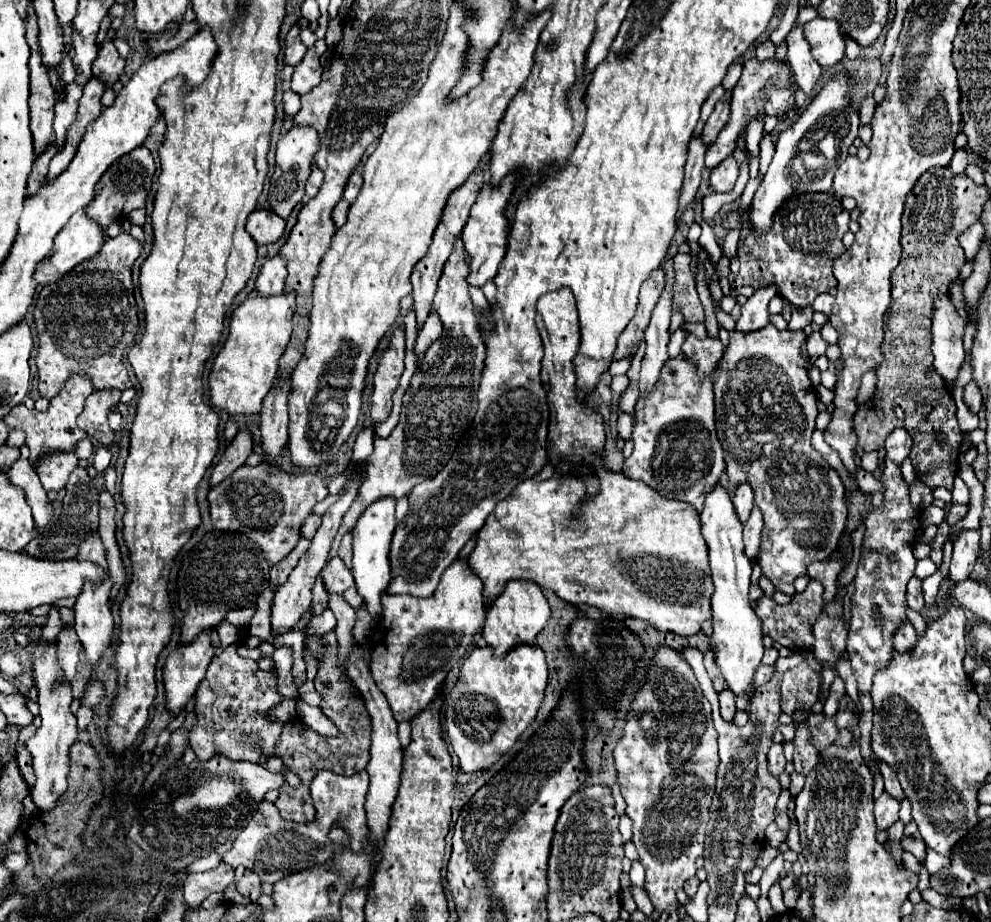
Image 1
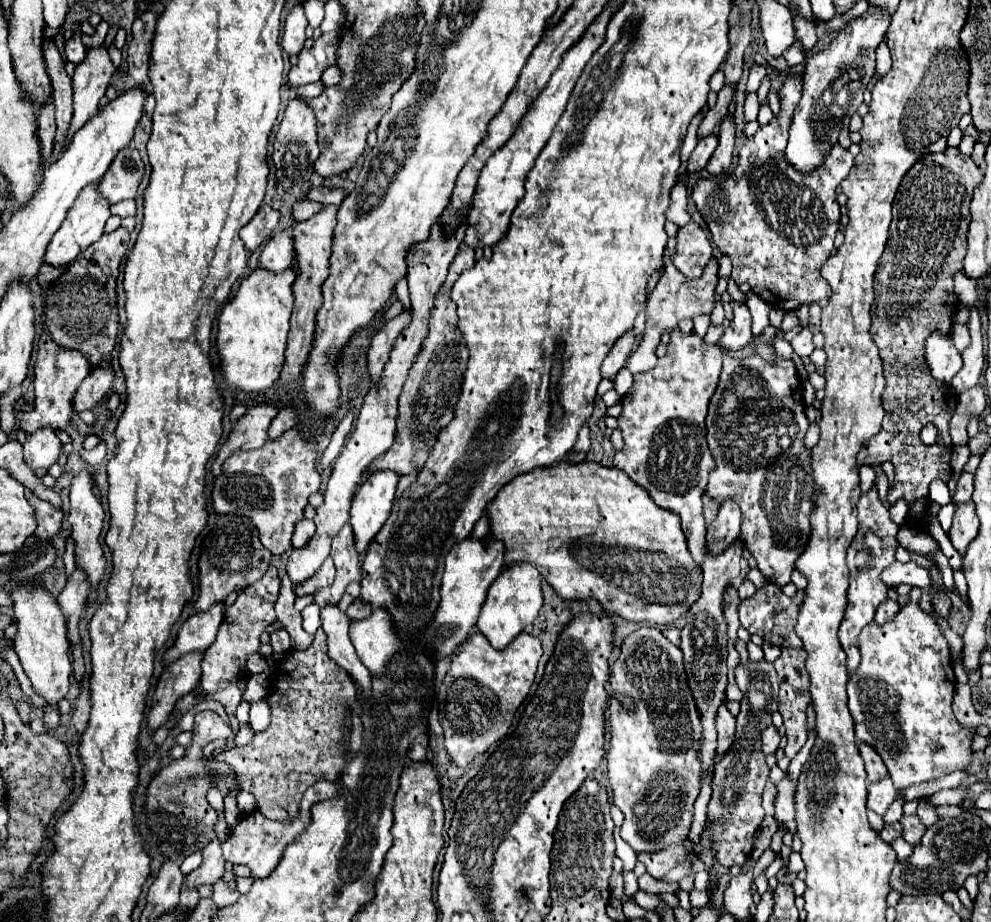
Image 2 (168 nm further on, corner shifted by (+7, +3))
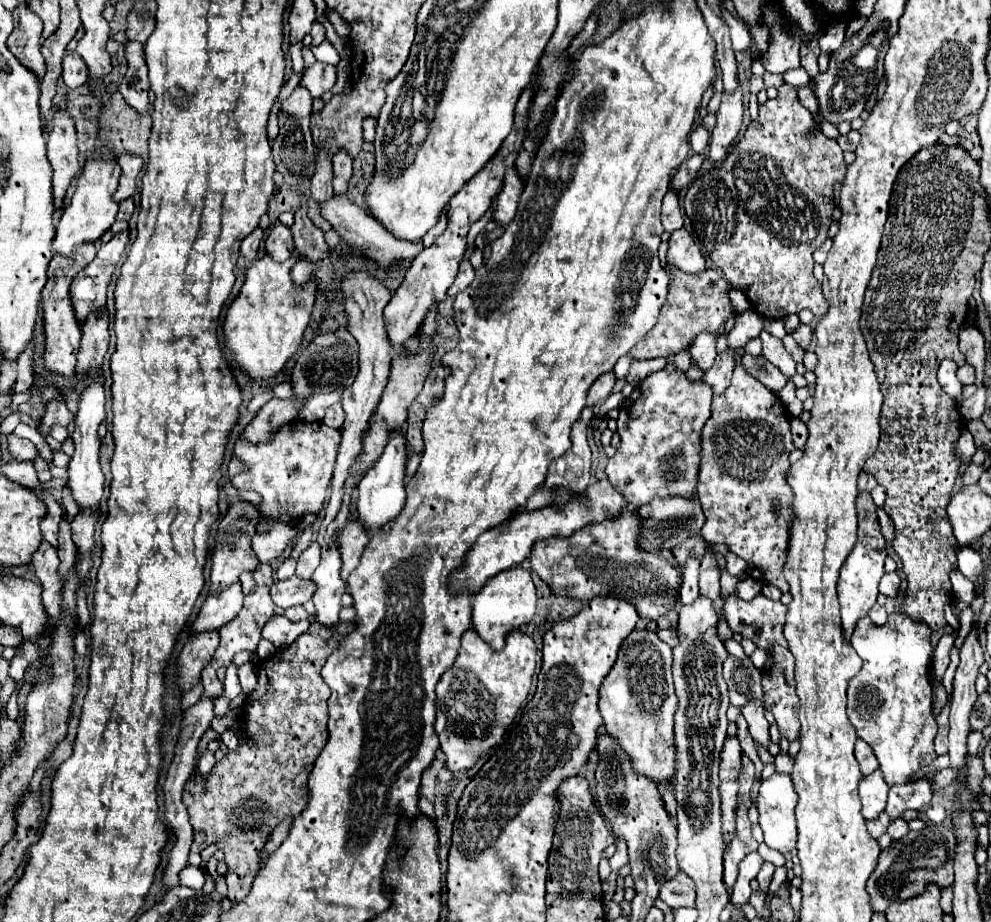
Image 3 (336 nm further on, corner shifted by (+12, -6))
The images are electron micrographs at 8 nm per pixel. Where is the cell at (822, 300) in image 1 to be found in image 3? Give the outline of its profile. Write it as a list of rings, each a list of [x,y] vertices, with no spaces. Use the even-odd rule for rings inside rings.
[[[800,324],[794,332],[792,332],[792,338],[806,350],[810,346],[810,340],[812,340],[812,328],[808,324]]]

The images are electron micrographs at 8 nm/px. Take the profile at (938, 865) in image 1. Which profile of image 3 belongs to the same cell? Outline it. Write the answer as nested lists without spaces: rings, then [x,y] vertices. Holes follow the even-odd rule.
[[[904,818],[892,820],[890,826],[888,826],[888,834],[892,836],[892,840],[900,840],[900,838],[904,838],[908,832],[910,832],[910,828],[908,828],[908,822],[906,822]]]

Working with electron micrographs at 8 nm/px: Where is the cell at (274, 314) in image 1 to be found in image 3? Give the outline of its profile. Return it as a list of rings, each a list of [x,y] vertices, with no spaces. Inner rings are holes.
[[[268,256],[256,260],[246,272],[246,282],[238,298],[228,306],[224,344],[234,352],[234,360],[242,374],[252,380],[266,380],[280,374],[286,360],[298,350],[308,326],[316,286],[308,284],[298,288],[290,282],[290,266],[294,262],[294,256],[288,258],[288,262],[272,262]]]

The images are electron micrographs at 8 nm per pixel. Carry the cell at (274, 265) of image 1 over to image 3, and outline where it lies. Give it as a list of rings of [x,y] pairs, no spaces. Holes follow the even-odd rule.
[[[276,222],[276,226],[272,228],[272,232],[266,238],[266,254],[272,256],[274,262],[284,262],[294,254],[294,242],[292,242],[292,234],[286,226],[282,226],[280,222]]]

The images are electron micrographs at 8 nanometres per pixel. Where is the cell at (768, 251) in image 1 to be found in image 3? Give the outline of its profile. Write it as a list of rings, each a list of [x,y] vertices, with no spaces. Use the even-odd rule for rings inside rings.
[[[782,84],[778,88],[778,96],[774,100],[768,100],[766,104],[760,106],[760,116],[756,122],[752,122],[748,126],[748,130],[742,134],[742,138],[734,144],[732,152],[728,154],[728,158],[724,162],[720,162],[720,166],[712,166],[710,170],[706,170],[704,174],[700,174],[690,186],[688,186],[688,192],[686,192],[686,198],[684,198],[684,208],[686,208],[686,214],[692,222],[692,228],[694,232],[698,234],[702,246],[708,250],[708,256],[710,260],[714,262],[716,268],[720,268],[728,280],[730,286],[734,288],[740,288],[748,300],[752,302],[752,308],[762,314],[764,318],[786,318],[790,314],[798,314],[800,310],[808,308],[814,312],[814,316],[822,318],[828,310],[828,302],[824,300],[822,292],[820,292],[820,284],[816,282],[816,278],[812,276],[812,266],[814,266],[814,250],[818,250],[824,240],[828,238],[828,228],[830,228],[830,222],[832,222],[832,212],[834,212],[834,198],[832,198],[832,188],[836,182],[842,182],[844,176],[846,176],[846,164],[842,160],[842,150],[838,146],[836,140],[830,140],[826,138],[824,134],[816,134],[812,138],[806,138],[806,132],[812,128],[812,114],[800,104],[798,96],[796,96],[796,90],[788,84]]]

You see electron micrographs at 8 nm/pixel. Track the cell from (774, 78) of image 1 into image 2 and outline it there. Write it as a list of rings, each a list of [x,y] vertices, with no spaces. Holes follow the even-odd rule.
[[[709,135],[709,137],[701,139],[701,141],[697,143],[695,151],[691,153],[689,161],[687,161],[687,169],[689,169],[689,173],[705,169],[705,165],[707,165],[707,161],[709,161],[709,157],[711,157],[711,153],[713,153],[715,147],[717,147],[717,137],[715,137],[715,135]]]

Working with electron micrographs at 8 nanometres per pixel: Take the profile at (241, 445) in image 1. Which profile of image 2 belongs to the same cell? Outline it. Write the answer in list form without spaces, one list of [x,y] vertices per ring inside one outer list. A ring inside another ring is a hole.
[[[273,401],[257,403],[247,409],[247,413],[233,425],[233,431],[227,439],[227,443],[219,449],[219,455],[213,463],[213,473],[221,475],[223,461],[233,455],[235,451],[247,451],[247,449],[259,449],[269,441],[269,425],[277,417],[281,407]]]

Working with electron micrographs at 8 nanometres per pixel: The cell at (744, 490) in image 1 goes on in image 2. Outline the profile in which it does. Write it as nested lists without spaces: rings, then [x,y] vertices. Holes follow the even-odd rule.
[[[723,501],[717,519],[707,527],[707,545],[709,553],[717,557],[717,553],[723,553],[739,535],[741,527],[741,511],[735,501]]]

